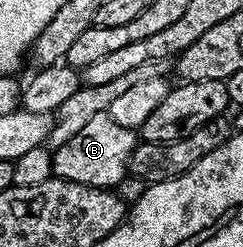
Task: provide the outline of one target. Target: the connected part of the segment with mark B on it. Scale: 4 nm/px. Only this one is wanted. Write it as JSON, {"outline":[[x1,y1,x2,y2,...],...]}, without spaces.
{"outline":[[100,113,91,119,87,119,87,124,72,139,67,139,67,143,56,146,52,150,53,176,61,177,71,183,83,183,92,189,112,190,129,173,129,160,138,144,138,130,119,127,119,123,115,123,115,119,111,119,108,113]]}

